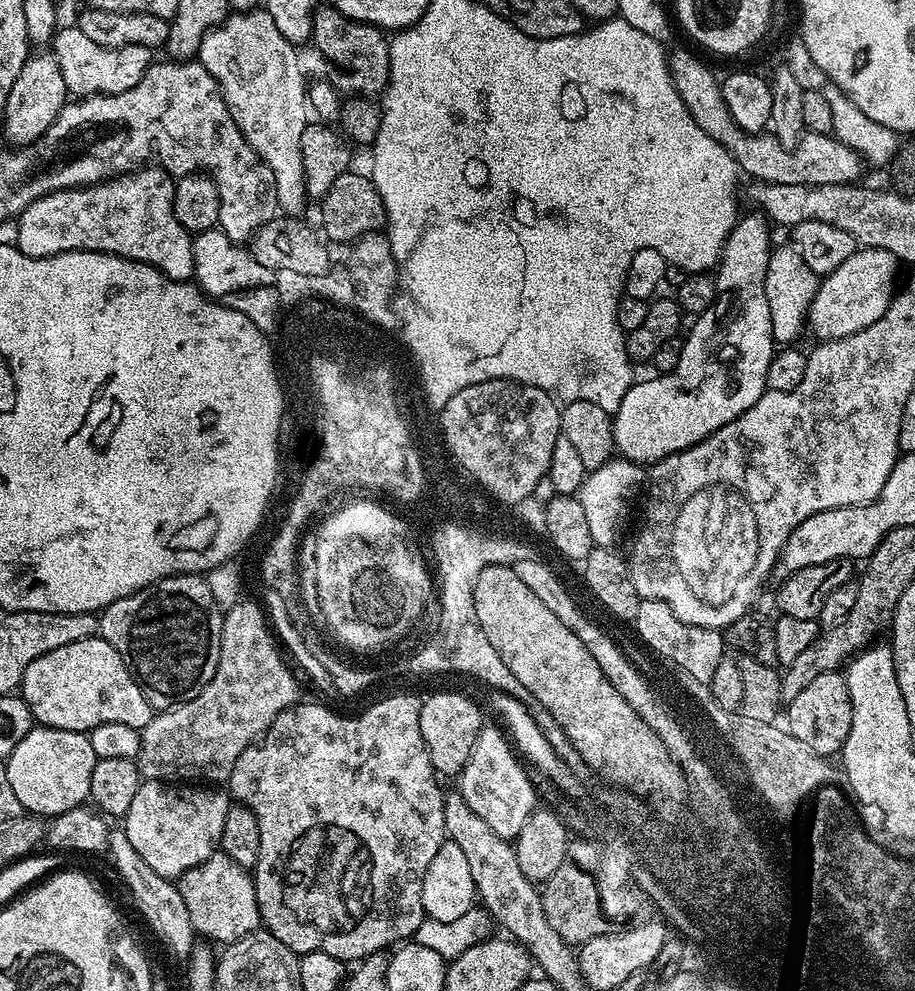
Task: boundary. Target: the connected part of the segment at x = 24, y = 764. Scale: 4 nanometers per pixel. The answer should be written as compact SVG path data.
M33 726L6 757L6 777L25 813L51 818L81 807L90 797L90 774L96 765L94 749L86 732Z

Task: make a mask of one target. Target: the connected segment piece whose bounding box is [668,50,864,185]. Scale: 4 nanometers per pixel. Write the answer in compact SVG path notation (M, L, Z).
M670 52L668 67L675 88L698 126L712 136L729 153L738 168L755 181L778 185L828 185L857 183L861 178L864 161L853 148L846 146L834 136L805 131L795 143L796 151L790 149L771 132L748 133L733 120L721 94L721 83L690 52Z

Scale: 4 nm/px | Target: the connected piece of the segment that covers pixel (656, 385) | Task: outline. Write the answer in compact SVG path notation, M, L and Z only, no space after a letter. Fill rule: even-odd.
M715 275L716 282L716 293L717 297L709 305L706 311L702 314L697 315L693 319L693 326L689 334L685 335L683 350L680 354L680 359L676 363L675 368L670 372L663 371L659 373L660 376L650 378L640 382L640 380L635 381L630 390L626 392L624 398L618 410L613 415L613 428L615 430L615 444L617 451L625 458L635 461L639 464L653 464L656 461L662 459L663 457L668 457L672 453L681 452L683 449L688 449L692 445L696 445L698 442L706 439L710 434L717 432L722 426L727 424L727 422L733 421L734 418L740 417L742 413L750 408L761 397L764 391L767 391L766 371L769 370L770 362L772 357L776 353L776 341L773 338L773 327L771 325L771 320L746 320L746 292L750 290L750 278L754 280L754 284L760 286L760 294L750 294L750 296L758 296L760 298L760 304L767 303L766 290L765 290L765 276L758 275Z

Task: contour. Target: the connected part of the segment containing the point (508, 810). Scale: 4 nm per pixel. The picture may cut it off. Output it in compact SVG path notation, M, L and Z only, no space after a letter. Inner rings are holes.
M481 727L476 741L470 746L470 756L466 758L464 769L458 774L458 790L462 798L466 798L466 806L470 806L470 810L474 810L474 814L478 814L478 818L482 818L482 822L486 822L490 830L494 830L494 834L515 838L522 824L538 808L536 792L528 777L529 769L514 751L508 736L499 727L491 727Z

